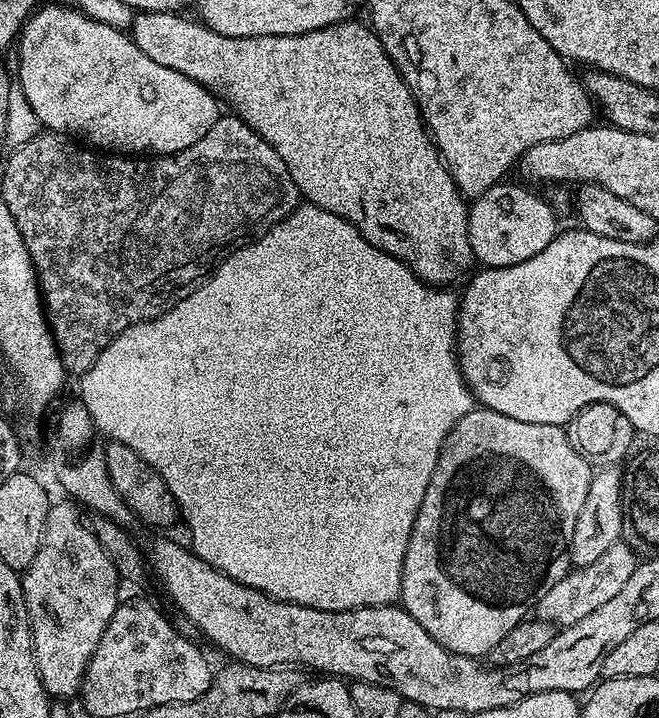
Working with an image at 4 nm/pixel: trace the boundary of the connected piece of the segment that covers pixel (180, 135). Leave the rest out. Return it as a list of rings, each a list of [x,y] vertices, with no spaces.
[[[48,4],[37,7],[32,15],[24,21],[24,26],[20,30],[18,45],[20,44],[20,76],[18,72],[18,92],[24,95],[24,100],[28,103],[28,108],[44,123],[43,127],[49,132],[63,134],[68,138],[80,138],[84,136],[83,143],[99,150],[104,154],[119,154],[129,158],[140,158],[145,154],[152,156],[168,156],[172,152],[181,152],[194,142],[198,142],[214,126],[214,122],[219,120],[222,115],[222,109],[219,108],[217,97],[207,88],[203,88],[198,82],[186,78],[186,74],[178,74],[178,70],[169,70],[167,66],[158,66],[158,62],[153,62],[151,58],[146,58],[142,50],[132,41],[131,35],[127,31],[106,26],[89,16],[82,15],[78,11],[65,8],[63,5]]]

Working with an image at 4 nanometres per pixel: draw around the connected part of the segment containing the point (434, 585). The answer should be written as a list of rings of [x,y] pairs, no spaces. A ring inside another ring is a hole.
[[[483,406],[473,407],[471,412],[464,415],[452,427],[450,434],[444,440],[444,445],[440,448],[440,457],[434,466],[434,474],[430,478],[430,486],[426,486],[426,494],[422,498],[422,506],[418,510],[416,521],[406,546],[404,565],[402,566],[402,586],[400,587],[399,603],[412,615],[414,622],[418,622],[418,626],[422,626],[426,630],[426,634],[430,634],[430,638],[434,638],[434,642],[438,642],[446,650],[450,650],[454,654],[462,654],[463,656],[471,656],[473,658],[487,657],[491,648],[498,646],[498,642],[502,642],[502,638],[506,638],[506,634],[510,634],[510,630],[514,630],[514,626],[518,626],[520,621],[529,615],[530,610],[535,609],[536,604],[542,598],[542,594],[546,594],[546,590],[550,590],[550,586],[554,586],[563,576],[568,575],[570,571],[568,551],[570,550],[570,542],[574,538],[574,525],[578,522],[578,514],[582,514],[582,502],[586,502],[586,490],[590,490],[590,482],[593,475],[593,465],[588,464],[586,458],[582,458],[582,454],[578,454],[578,450],[574,450],[574,446],[570,446],[568,433],[561,425],[543,424],[542,422],[518,422],[518,418],[506,418],[506,414],[498,414],[489,408]]]

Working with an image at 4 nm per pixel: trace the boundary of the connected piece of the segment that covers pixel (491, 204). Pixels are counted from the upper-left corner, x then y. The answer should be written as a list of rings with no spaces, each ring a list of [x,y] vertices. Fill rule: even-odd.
[[[501,182],[490,190],[486,190],[486,194],[482,194],[477,200],[471,201],[466,217],[466,244],[472,247],[472,252],[481,260],[484,268],[505,268],[506,266],[514,266],[518,262],[526,262],[528,256],[534,254],[542,254],[542,250],[546,250],[546,246],[550,246],[550,242],[558,234],[556,228],[556,216],[553,205],[547,199],[544,200],[540,196],[535,196],[532,192],[527,192],[523,188],[525,185],[508,184],[509,182]]]

